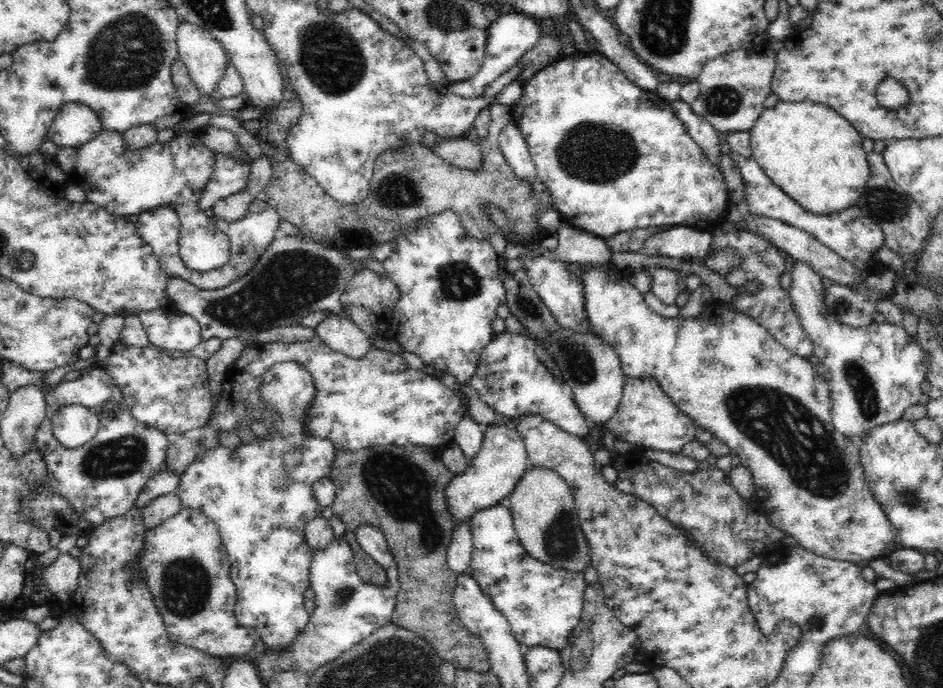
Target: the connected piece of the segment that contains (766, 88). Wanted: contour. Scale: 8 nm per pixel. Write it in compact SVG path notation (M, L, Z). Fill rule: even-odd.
M738 49L713 58L704 64L697 76L700 94L689 103L689 108L722 135L750 130L763 110L764 100L772 93L775 68L774 53L766 56L766 52Z

